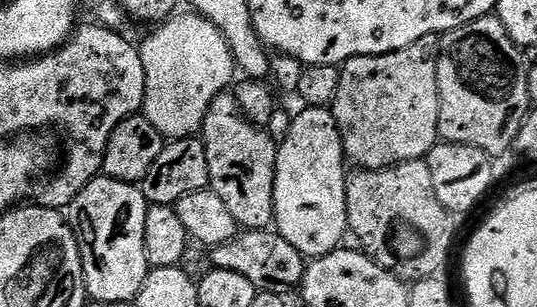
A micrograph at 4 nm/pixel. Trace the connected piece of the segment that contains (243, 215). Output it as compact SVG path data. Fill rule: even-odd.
M225 91L217 95L214 103L210 103L210 107L206 111L202 126L202 140L210 167L209 186L216 192L218 199L222 199L222 203L226 203L230 215L234 215L237 226L244 231L268 229L274 221L274 175L276 174L278 148L276 142L272 141L271 135L261 126L249 121L241 113L235 96L231 92Z

